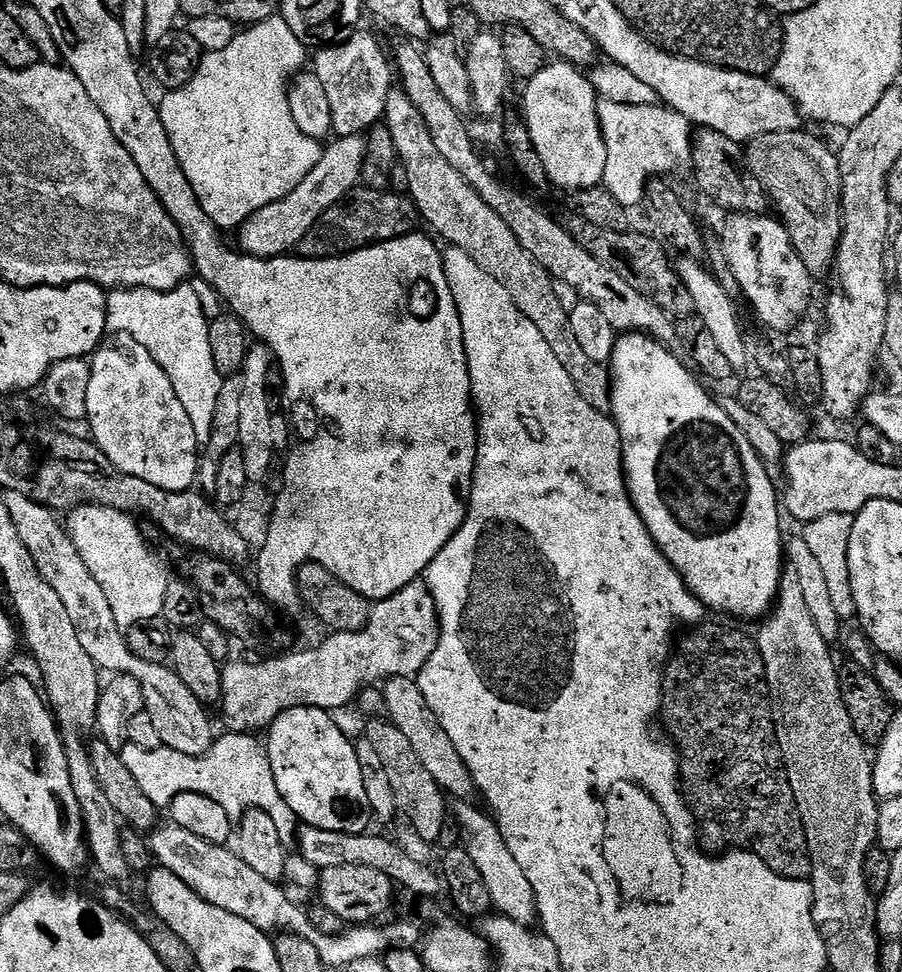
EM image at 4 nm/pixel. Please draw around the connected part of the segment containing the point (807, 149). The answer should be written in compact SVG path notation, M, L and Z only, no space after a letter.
M806 130L766 133L746 144L748 169L762 182L777 208L794 250L808 271L819 274L833 267L841 232L841 196L837 153Z

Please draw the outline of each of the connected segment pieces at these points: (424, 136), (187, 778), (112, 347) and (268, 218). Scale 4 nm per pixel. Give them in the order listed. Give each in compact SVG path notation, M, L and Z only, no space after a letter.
M394 86L390 90L383 123L394 138L398 162L408 175L407 195L415 202L423 223L425 220L433 228L431 231L441 241L445 240L445 245L466 250L466 254L470 254L470 258L474 258L474 262L478 262L478 266L482 266L490 278L498 278L498 282L510 290L514 306L518 306L518 310L522 310L522 314L526 314L526 318L538 326L542 338L550 342L550 350L554 350L558 362L565 367L566 374L573 379L582 398L600 412L609 411L612 399L611 373L605 365L593 362L581 349L571 330L569 313L562 310L560 293L552 277L547 270L538 267L534 258L526 254L526 250L522 250L510 226L506 226L506 222L502 222L502 218L498 218L498 214L494 214L494 210L490 210L482 198L478 198L466 178L462 178L462 174L458 174L458 170L454 170L454 166L450 166L450 162L438 154L438 146L434 146L430 130L426 130L426 122L422 122L422 114L418 114L414 102L410 102L403 87Z
M229 731L227 735L221 740L219 737L205 756L178 754L178 750L170 750L163 746L158 750L142 750L142 746L134 746L130 743L125 743L118 753L122 762L126 764L127 770L130 770L135 781L138 782L143 794L157 806L167 806L174 798L178 798L178 794L189 792L190 794L206 794L206 798L214 798L214 802L218 802L218 806L222 806L222 810L226 810L234 822L243 819L251 808L261 808L274 820L274 826L278 826L278 834L284 845L295 845L298 840L298 821L290 810L290 806L286 806L282 794L278 794L278 786L274 782L274 770L270 770L265 745L261 741L259 744L256 741L257 737L252 734Z
M121 335L105 339L90 363L92 373L90 391L86 393L86 425L92 431L91 439L100 447L102 454L106 454L106 458L110 458L120 472L142 478L162 490L189 491L197 483L202 452L196 443L190 414L186 414L182 402L178 402L178 394L174 394L174 386L170 386L166 370L154 362L146 346Z
M342 136L333 139L333 144L323 149L318 166L306 174L306 178L286 198L278 198L278 202L270 202L270 206L262 206L262 210L248 217L245 224L240 225L239 251L246 256L254 258L274 258L275 256L286 256L295 253L300 247L302 238L310 234L310 226L326 214L340 199L351 192L353 188L361 183L361 172L363 170L365 137Z

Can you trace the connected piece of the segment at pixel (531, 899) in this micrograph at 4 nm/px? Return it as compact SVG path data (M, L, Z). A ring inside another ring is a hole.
M472 802L457 803L460 804L457 808L455 805L454 820L456 816L457 822L460 823L460 836L464 839L462 847L470 854L475 866L478 866L478 871L486 882L486 890L490 890L493 909L499 915L513 919L514 922L527 926L535 925L538 920L536 895L526 874L522 874L522 866L518 866L514 854L510 854L500 833L499 824L483 807L475 808L474 805L468 803Z

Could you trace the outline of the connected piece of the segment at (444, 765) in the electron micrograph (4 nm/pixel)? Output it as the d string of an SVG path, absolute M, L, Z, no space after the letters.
M399 676L383 681L383 688L384 708L388 711L387 719L394 726L398 726L398 730L402 730L402 734L409 740L414 754L418 754L422 766L426 766L426 770L430 770L430 775L434 777L437 786L444 789L445 793L452 795L453 792L454 795L460 796L456 798L471 797L468 795L473 795L474 785L470 770L466 766L462 754L458 754L454 742L450 742L450 738L446 738L446 730L442 730L434 710L430 710L426 698L422 698L419 683L411 676Z

